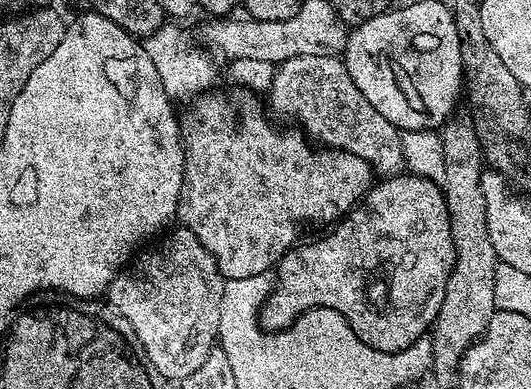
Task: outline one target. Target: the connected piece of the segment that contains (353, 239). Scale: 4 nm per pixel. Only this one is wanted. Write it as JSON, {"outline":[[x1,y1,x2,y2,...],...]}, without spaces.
{"outline":[[398,175,381,181,384,182,381,185,380,182,373,184,368,194,349,213,345,213,341,220,335,222,334,228,328,231,333,231,333,233,328,233,318,241,310,242,309,245,297,244,276,262,272,292,269,293,264,305,260,308,258,320,261,329,265,331,286,329,307,309,333,309,338,311,338,315,342,315,346,319,346,323,352,328,354,335,358,335,358,339,362,339,362,343,366,343,383,353,402,351,406,347,410,347,410,343,414,343,419,337,423,337,429,332,432,322,436,320,438,315,438,307,442,307,444,288,450,279,452,269,456,265,456,248,452,242,452,228,448,222,448,201,444,197,443,188,437,182,425,177]]}

